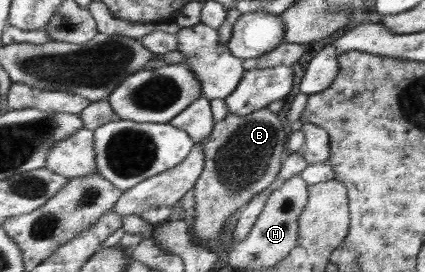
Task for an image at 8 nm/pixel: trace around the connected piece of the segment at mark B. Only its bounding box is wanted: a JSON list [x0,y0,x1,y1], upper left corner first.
[191,107,287,247]

